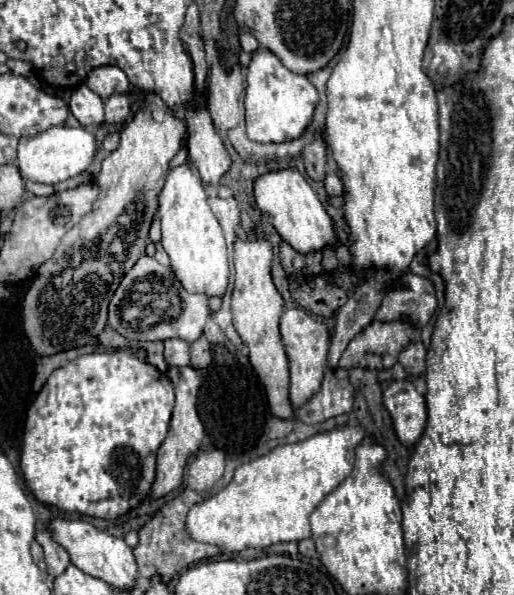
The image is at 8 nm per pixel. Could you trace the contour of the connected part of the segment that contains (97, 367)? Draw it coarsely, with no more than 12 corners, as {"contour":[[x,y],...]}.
{"contour":[[127,348],[57,368],[21,472],[63,512],[117,518],[155,480],[175,404]]}

